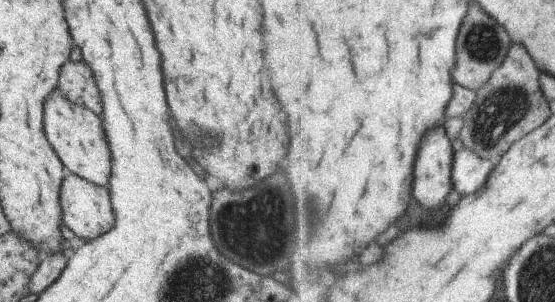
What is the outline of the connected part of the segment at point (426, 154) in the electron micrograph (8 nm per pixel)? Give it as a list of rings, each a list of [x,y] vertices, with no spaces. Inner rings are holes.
[[[440,124],[440,128],[432,128],[432,132],[426,134],[426,138],[420,142],[420,152],[416,156],[416,172],[414,172],[414,190],[412,194],[418,198],[422,206],[428,206],[432,210],[440,210],[446,204],[446,196],[450,194],[453,186],[453,164],[457,146],[450,141],[446,128]]]

